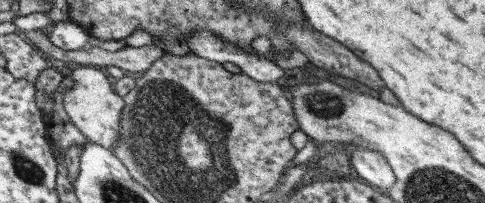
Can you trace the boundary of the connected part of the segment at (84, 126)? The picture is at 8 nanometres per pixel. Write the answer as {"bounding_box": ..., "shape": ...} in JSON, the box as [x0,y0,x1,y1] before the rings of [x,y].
{"bounding_box":[63,65,123,150],"shape":[[[89,65],[76,69],[69,67],[66,74],[71,78],[71,87],[67,91],[63,91],[65,117],[69,118],[69,121],[86,137],[89,143],[95,143],[111,150],[111,147],[115,147],[115,143],[119,139],[119,117],[121,109],[123,109],[123,100],[111,90],[107,78],[100,70],[97,70],[97,67],[91,68]]]}

